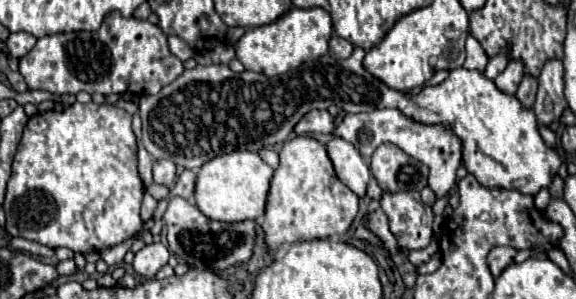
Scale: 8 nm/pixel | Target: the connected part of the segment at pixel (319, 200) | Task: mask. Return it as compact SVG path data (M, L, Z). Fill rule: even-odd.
M296 136L286 140L280 150L280 164L274 170L264 222L264 242L268 254L276 254L282 244L314 238L342 236L358 214L358 196L344 186L326 154L326 146L310 136Z

